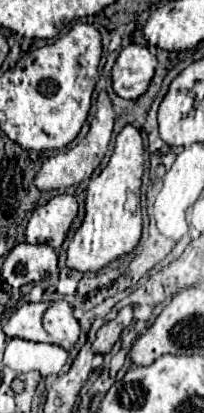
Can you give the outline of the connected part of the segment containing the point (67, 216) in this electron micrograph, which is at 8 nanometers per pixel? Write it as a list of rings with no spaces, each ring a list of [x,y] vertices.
[[[60,194],[50,202],[38,206],[26,226],[28,244],[48,244],[54,250],[60,250],[72,220],[76,218],[78,202],[70,194]]]

